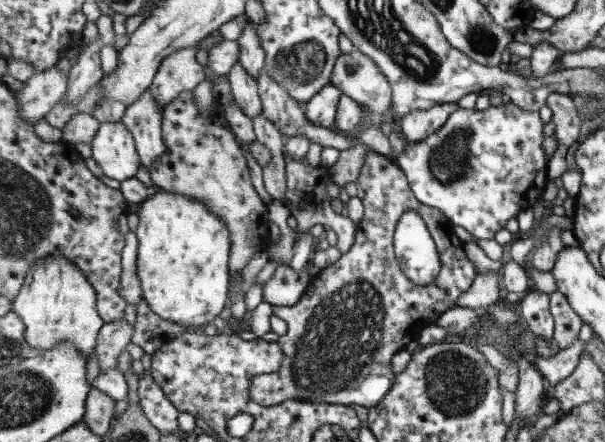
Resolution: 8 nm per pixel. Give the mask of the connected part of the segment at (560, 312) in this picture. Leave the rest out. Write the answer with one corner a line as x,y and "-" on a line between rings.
559,290
550,295
550,309
556,324
552,344
557,344
563,350
571,348
581,332
583,318
575,312
567,295

